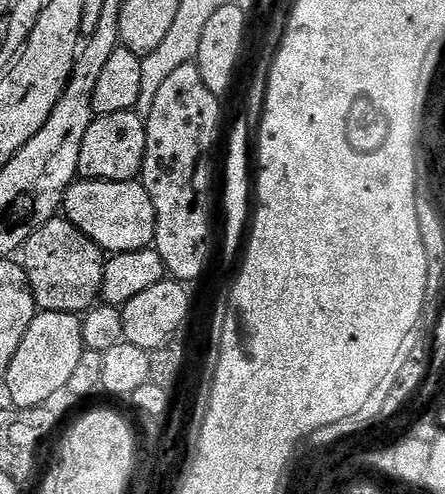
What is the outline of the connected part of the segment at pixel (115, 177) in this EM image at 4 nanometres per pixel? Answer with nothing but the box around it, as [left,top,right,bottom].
[78,110,147,182]

